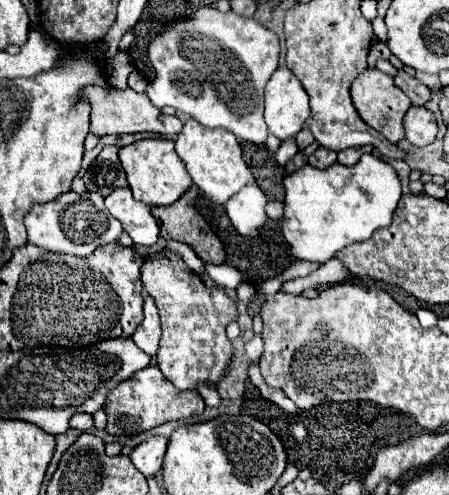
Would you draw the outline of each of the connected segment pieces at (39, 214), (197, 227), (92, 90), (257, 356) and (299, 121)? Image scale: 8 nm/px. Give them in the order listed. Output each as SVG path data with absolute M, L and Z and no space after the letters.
M65 192L51 202L37 204L29 210L29 214L25 214L23 224L27 228L31 244L49 252L63 252L75 256L89 256L95 248L117 242L123 232L119 220L109 216L103 198L95 192Z
M197 192L183 194L173 206L153 206L151 214L161 228L165 240L177 240L189 244L197 256L207 264L223 264L225 250L221 240L213 234L205 218L193 206Z
M87 86L83 90L85 98L91 104L91 132L97 136L105 134L131 134L131 132L157 132L163 136L175 136L181 132L183 122L177 116L167 116L151 104L147 94L137 94L131 88L127 90L103 90L99 86Z
M255 334L253 340L245 344L245 348L247 348L247 354L249 354L251 362L257 364L257 362L261 360L261 352L263 352L263 340L261 340L261 334Z
M283 66L277 68L265 88L265 122L269 132L285 140L294 137L309 118L309 96L295 74Z

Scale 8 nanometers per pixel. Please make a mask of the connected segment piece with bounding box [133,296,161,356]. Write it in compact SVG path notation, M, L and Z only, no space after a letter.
M145 296L145 320L133 334L133 342L147 354L155 356L159 348L159 334L161 334L161 326L159 326L157 306L151 296Z

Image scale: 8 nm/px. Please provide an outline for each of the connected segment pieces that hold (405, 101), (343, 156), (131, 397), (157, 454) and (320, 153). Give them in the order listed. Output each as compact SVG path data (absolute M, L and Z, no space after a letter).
M371 68L371 70L361 72L361 76L357 76L353 80L353 84L351 84L351 98L353 98L353 104L355 104L357 112L359 112L359 116L371 128L375 128L377 132L381 132L389 142L397 144L399 140L405 138L405 132L403 132L403 116L409 110L411 100L395 86L393 76L383 74L377 68Z
M361 146L361 148L349 148L349 150L341 150L341 152L339 152L339 162L341 162L343 166L353 166L353 164L359 160L359 156L361 156L361 154L371 152L371 150L373 150L371 146Z
M147 366L135 372L129 380L119 384L109 392L109 398L103 406L107 414L107 432L113 436L133 436L147 432L155 426L161 426L169 420L181 420L195 414L203 414L205 402L195 390L177 390L169 380L165 380L163 372L157 366Z
M155 436L155 438L149 438L147 442L139 444L137 448L133 448L129 458L141 474L151 478L161 470L165 450L167 450L167 440L163 436Z
M321 146L309 156L309 164L315 166L315 168L329 168L335 162L337 162L337 152L321 148Z

